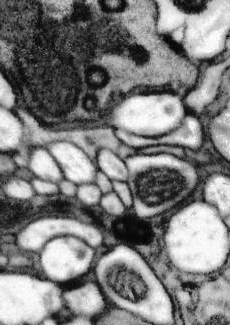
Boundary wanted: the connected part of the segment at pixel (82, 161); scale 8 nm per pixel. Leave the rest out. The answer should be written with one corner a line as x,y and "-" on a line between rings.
53,142
53,144
47,144
45,148
55,156
67,180
75,184
85,184
87,180
97,178
97,172
99,172
97,160
89,158
73,142

